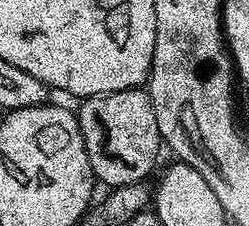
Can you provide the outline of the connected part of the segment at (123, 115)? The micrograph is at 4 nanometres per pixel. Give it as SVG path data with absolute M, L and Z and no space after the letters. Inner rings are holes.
M144 88L124 89L114 93L105 93L102 97L87 97L80 102L81 109L76 110L77 122L87 147L87 159L93 168L93 176L105 187L135 185L146 180L145 176L157 165L157 156L163 153L163 142L159 123L155 123L155 107Z

